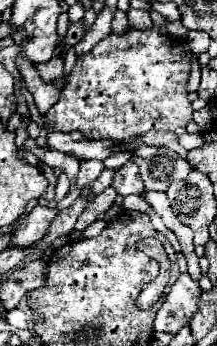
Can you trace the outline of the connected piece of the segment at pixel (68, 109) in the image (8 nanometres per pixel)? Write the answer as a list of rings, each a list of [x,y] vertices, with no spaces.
[[[156,26],[146,32],[108,34],[88,54],[78,56],[66,76],[60,100],[44,116],[46,128],[60,132],[80,130],[90,140],[128,140],[150,130],[174,132],[192,118],[186,90],[188,72],[190,60],[184,58],[184,50]]]

